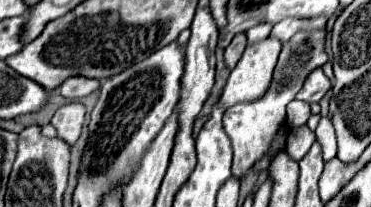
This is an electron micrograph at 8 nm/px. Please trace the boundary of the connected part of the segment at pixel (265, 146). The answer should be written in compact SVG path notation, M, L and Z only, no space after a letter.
M327 29L299 31L299 35L293 35L291 41L287 41L281 49L279 61L273 71L271 87L267 89L267 93L251 103L239 103L225 111L223 129L233 143L233 175L235 177L241 177L249 167L253 167L253 163L257 163L271 151L271 143L277 131L285 125L287 103L293 101L295 95L301 91L307 75L327 63L325 37L327 37Z

